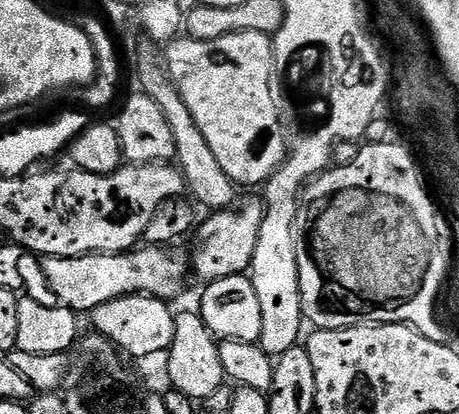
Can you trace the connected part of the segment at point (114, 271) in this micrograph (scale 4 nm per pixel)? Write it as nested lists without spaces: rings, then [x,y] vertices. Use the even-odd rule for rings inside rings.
[[[144,245],[122,255],[43,256],[39,260],[44,279],[56,294],[55,302],[77,313],[91,313],[96,306],[127,295],[151,295],[173,301],[184,291],[184,278],[190,275],[190,259],[180,251],[160,245]]]

